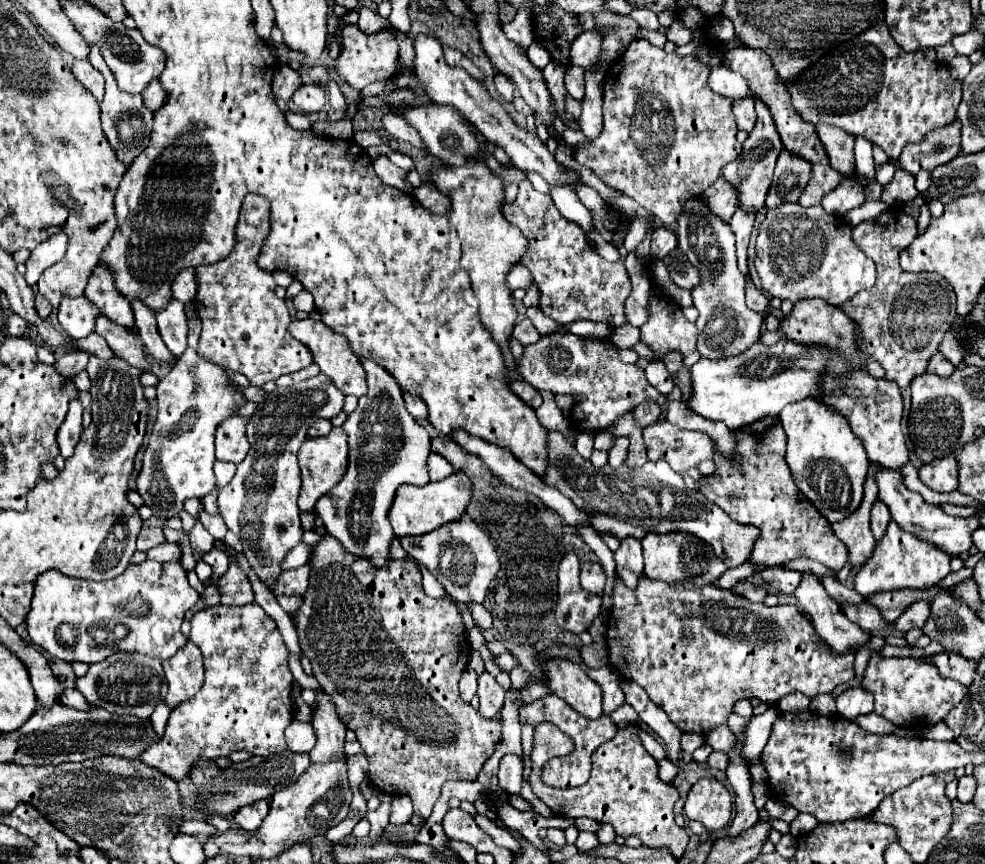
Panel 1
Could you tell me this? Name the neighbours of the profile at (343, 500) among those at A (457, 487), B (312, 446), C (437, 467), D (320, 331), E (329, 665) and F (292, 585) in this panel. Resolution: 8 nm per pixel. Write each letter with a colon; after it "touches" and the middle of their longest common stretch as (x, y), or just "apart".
A: touches (393, 500)
B: touches (343, 474)
C: touches (426, 466)
D: touches (364, 378)
E: touches (357, 554)
F: apart

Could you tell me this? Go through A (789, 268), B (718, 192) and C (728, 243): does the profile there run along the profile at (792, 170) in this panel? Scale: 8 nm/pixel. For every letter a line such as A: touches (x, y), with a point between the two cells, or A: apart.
A: touches (782, 204)
B: apart
C: apart

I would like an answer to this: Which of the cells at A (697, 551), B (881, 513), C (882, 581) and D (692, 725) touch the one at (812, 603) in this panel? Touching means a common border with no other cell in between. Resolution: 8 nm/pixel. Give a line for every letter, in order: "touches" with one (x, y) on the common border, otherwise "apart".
A: apart
B: apart
C: apart
D: touches (818, 633)

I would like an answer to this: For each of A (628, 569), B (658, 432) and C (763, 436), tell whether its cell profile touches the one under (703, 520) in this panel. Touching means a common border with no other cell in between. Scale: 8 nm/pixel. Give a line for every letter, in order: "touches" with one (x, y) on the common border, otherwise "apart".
A: touches (629, 536)
B: touches (667, 463)
C: touches (732, 518)

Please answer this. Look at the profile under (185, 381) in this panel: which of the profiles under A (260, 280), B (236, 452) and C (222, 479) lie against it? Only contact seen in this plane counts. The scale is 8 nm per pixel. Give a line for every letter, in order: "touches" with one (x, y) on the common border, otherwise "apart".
A: touches (208, 360)
B: touches (215, 434)
C: touches (214, 472)

